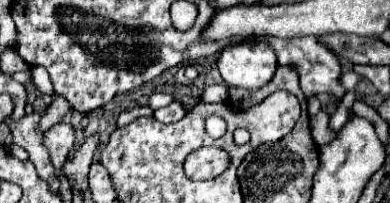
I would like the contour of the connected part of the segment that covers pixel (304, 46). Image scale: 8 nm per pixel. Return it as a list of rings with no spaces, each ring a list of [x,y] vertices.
[[[259,36],[255,40],[269,42],[269,46],[277,54],[277,62],[281,66],[291,66],[297,70],[297,74],[301,78],[301,90],[307,98],[313,98],[319,92],[329,92],[329,94],[337,96],[339,100],[343,98],[345,90],[339,86],[339,74],[341,74],[339,60],[331,50],[327,50],[323,44],[319,44],[315,36],[303,36],[303,38],[291,38],[291,40],[283,40],[283,38],[275,38],[275,36]]]

